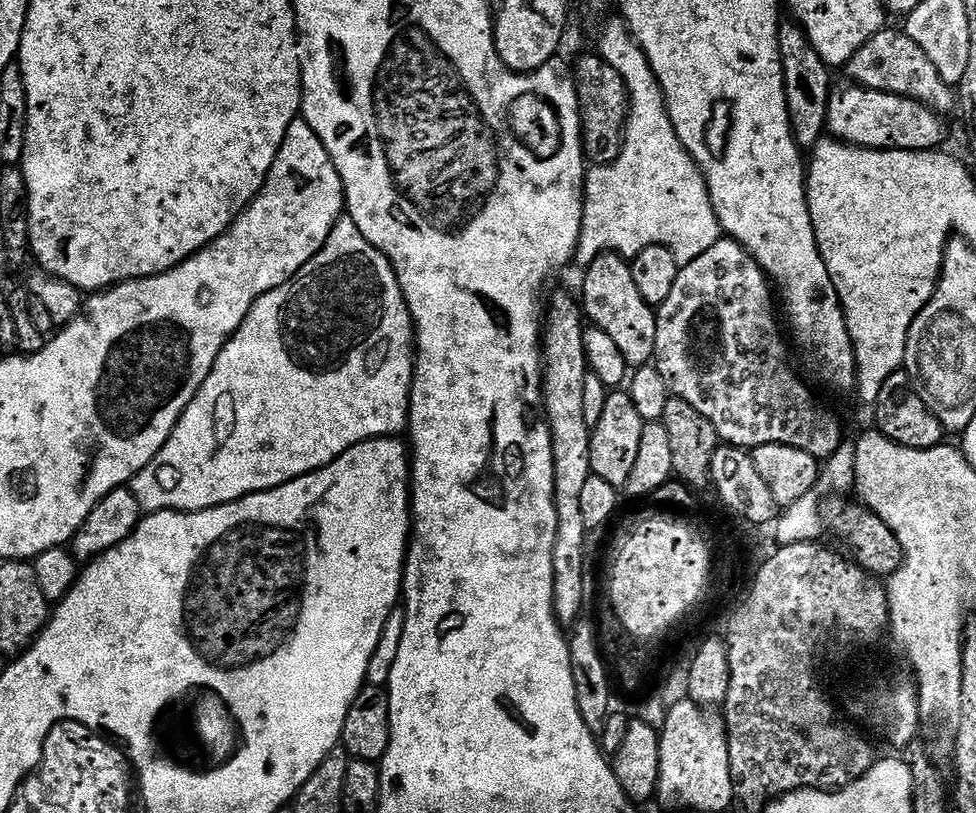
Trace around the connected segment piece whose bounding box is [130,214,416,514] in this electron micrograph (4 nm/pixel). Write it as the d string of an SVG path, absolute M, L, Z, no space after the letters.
M341 215L330 238L326 238L324 249L314 258L310 258L310 262L306 262L306 266L298 270L295 278L262 294L254 301L240 329L224 343L222 354L218 354L206 382L202 382L198 394L194 394L182 418L178 418L178 426L174 426L166 446L162 446L160 453L132 479L130 487L134 498L138 498L141 513L151 514L165 510L201 512L207 508L217 508L241 500L243 496L265 492L299 476L317 472L342 454L346 454L346 450L367 440L376 440L379 436L399 437L408 427L408 403L415 369L412 315L398 286L398 278L394 274L392 264L377 248L370 246L366 238L362 238L362 230L354 226L348 215Z

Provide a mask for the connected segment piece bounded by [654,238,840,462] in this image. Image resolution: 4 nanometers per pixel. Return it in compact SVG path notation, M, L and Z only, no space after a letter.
M722 238L706 254L698 254L694 262L681 267L670 298L659 305L654 367L662 374L669 393L677 400L690 402L712 423L725 445L745 450L767 444L794 446L806 450L816 461L825 462L840 448L840 420L819 408L811 390L792 373L776 312L778 316L773 285L756 265L756 259L736 240Z

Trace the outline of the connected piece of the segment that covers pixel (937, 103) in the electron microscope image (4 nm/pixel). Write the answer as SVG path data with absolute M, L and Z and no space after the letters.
M885 30L874 34L874 38L870 38L870 42L866 42L866 46L862 46L862 50L858 50L854 58L848 60L847 72L852 79L849 81L853 85L867 88L869 92L889 92L895 96L905 96L926 105L937 114L952 112L955 108L957 111L957 93L953 85L942 82L942 78L938 78L938 70L934 70L930 58L922 54L922 49L903 30L897 32Z

